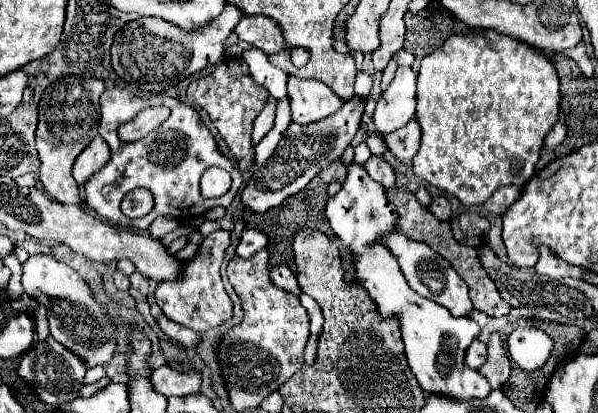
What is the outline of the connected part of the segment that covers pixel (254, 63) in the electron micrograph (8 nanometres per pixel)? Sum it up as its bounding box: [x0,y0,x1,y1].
[243,50,287,100]

